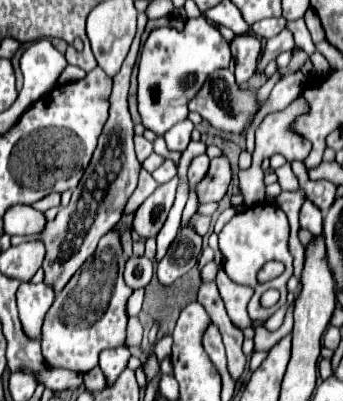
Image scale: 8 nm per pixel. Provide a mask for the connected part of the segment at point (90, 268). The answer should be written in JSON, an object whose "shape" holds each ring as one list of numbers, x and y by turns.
{"shape":[[112,228,110,232,106,232,106,236,100,238,98,248,94,252,94,256,90,256,90,260,86,260,86,264,82,264,82,270,78,270,70,282,66,284,66,288,56,296,54,304,50,306,46,318,44,318,44,326,42,326,42,356,46,360,48,366,54,368,68,368,74,372,90,372,94,366,98,366,98,354,106,348,118,348,124,344,124,336,126,336,126,302,132,294,132,290,126,286,122,272,124,272,124,252,122,252,122,244,120,244,120,234,116,228]]}

